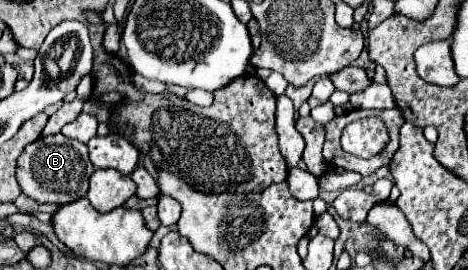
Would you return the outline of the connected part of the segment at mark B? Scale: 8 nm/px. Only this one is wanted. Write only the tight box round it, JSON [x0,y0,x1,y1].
[17,133,95,205]

